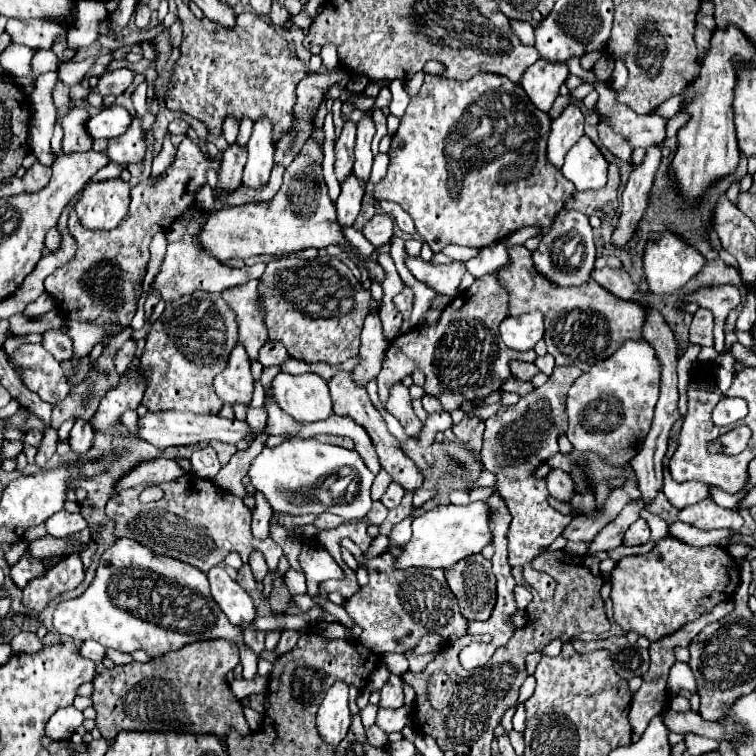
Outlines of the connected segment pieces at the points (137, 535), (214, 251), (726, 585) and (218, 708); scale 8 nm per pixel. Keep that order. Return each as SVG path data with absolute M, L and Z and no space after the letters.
M185 473L177 479L177 483L165 483L165 497L151 505L143 505L139 501L141 491L143 485L137 485L109 499L105 513L115 525L115 537L135 539L155 553L185 561L205 573L219 565L231 551L237 551L243 557L243 563L247 563L253 549L259 549L265 555L269 569L277 567L283 549L271 537L268 537L266 545L257 541L251 533L251 511L245 507L243 499L223 491L213 481Z
M309 139L301 153L295 157L295 161L285 169L283 185L279 193L271 201L263 203L249 203L239 207L223 207L221 211L213 213L207 223L199 229L197 235L193 235L195 243L209 251L213 257L227 261L233 257L249 259L253 255L293 255L307 247L327 247L327 245L343 245L349 257L357 263L355 253L345 243L337 215L333 211L333 203L327 195L327 185L323 181L321 171L323 151Z
M667 537L645 555L623 557L615 565L611 581L615 623L621 625L625 633L635 631L649 641L657 641L703 613L709 613L717 603L729 601L739 583L739 569L723 547L693 547Z
M213 639L189 643L149 663L133 661L105 669L93 679L95 691L91 699L97 711L97 729L109 741L113 741L119 731L189 731L225 737L233 725L241 735L247 735L249 725L243 717L243 705L227 683L227 673L233 671L237 663L237 647L231 641Z

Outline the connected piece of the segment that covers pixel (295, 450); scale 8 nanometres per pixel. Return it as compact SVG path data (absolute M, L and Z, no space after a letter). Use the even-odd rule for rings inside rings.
M295 437L295 439L283 441L281 445L273 447L273 449L265 447L253 459L251 469L249 469L249 477L251 477L253 487L257 491L261 491L267 497L267 501L271 503L273 511L279 511L279 513L303 515L303 513L331 511L331 513L343 517L345 521L361 521L361 519L365 519L365 515L371 509L369 487L371 487L375 475L365 467L359 453L343 449L343 447L335 447L335 445L325 445L325 443L319 443L315 439L297 439ZM345 465L349 465L357 475L357 479L355 479L357 487L355 487L353 497L349 497L343 503L329 505L329 507L323 505L319 499L311 499L311 491L321 487L329 475L335 475Z

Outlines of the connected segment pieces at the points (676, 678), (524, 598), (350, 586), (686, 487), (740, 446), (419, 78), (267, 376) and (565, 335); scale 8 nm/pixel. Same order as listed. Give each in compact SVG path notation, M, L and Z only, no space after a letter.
M675 661L675 663L673 663L671 673L669 673L667 689L669 689L669 695L671 695L671 697L677 695L679 689L687 689L687 691L691 691L691 693L697 691L693 673L691 673L691 669L687 667L687 663L683 663L683 661Z
M517 585L514 589L514 596L519 610L524 610L532 601L532 593L525 587Z
M353 569L345 571L345 573L347 573L345 581L325 581L319 589L325 591L325 593L339 593L343 599L351 599L361 585L357 583L357 577L355 577Z
M668 467L664 468L663 476L663 493L665 493L665 497L667 497L677 509L683 509L683 507L687 507L687 505L699 503L701 499L709 497L709 487L707 487L707 485L697 483L697 481L677 483L677 481L671 479Z
M740 425L719 437L715 443L711 443L709 451L725 453L725 455L739 454L747 447L750 437L751 430L745 425Z
M423 72L416 73L412 77L412 79L410 79L405 83L405 91L410 97L414 97L419 92L423 82L424 82L424 73Z
M271 366L271 367L264 367L262 375L260 377L260 381L262 386L264 387L264 391L266 395L269 395L269 387L271 385L271 381L277 375L277 373L281 372L280 366Z
M523 245L509 247L509 255L511 255L511 265L499 271L499 281L511 293L509 315L517 315L517 311L541 311L545 315L545 343L547 343L549 353L555 357L557 365L575 365L581 371L587 371L593 363L609 357L615 351L615 347L619 347L627 339L643 339L641 335L641 327L645 325L643 303L617 299L613 293L601 289L599 283L595 283L593 279L581 287L557 287L535 271L531 251Z

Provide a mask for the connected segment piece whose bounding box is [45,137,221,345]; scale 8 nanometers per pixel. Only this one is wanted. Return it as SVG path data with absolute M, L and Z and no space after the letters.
M185 137L177 147L175 161L165 169L157 183L141 181L131 189L131 205L119 227L111 231L89 231L71 211L69 231L77 239L77 253L67 265L45 279L45 291L57 299L67 319L91 321L97 325L115 323L113 331L109 331L109 335L103 339L103 345L107 345L107 339L113 333L131 323L133 313L137 311L137 299L141 295L137 283L145 273L153 235L167 231L169 225L173 225L195 203L197 193L207 183L209 169L219 173L219 159L203 155L201 149Z

